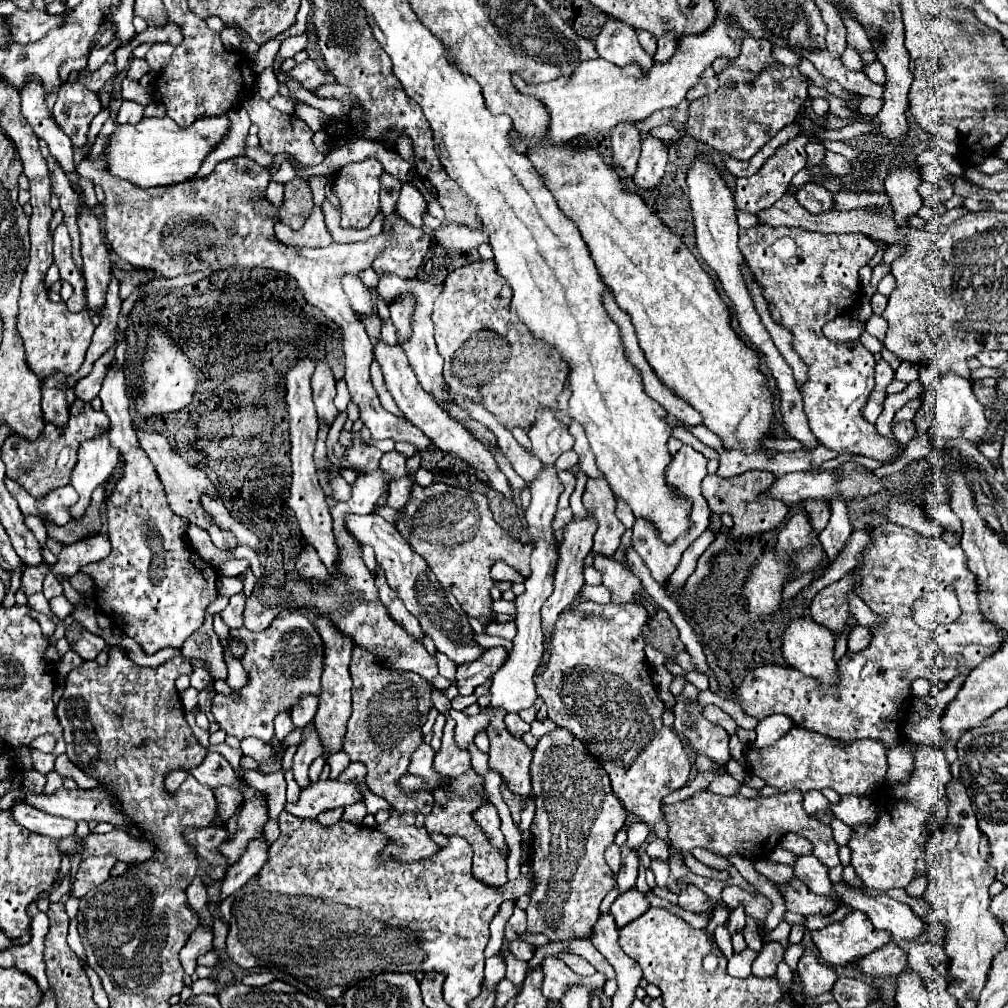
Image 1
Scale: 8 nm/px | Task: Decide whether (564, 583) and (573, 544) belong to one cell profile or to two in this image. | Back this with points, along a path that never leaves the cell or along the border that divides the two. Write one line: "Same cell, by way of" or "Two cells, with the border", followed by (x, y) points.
Same cell, by way of (561, 581)

